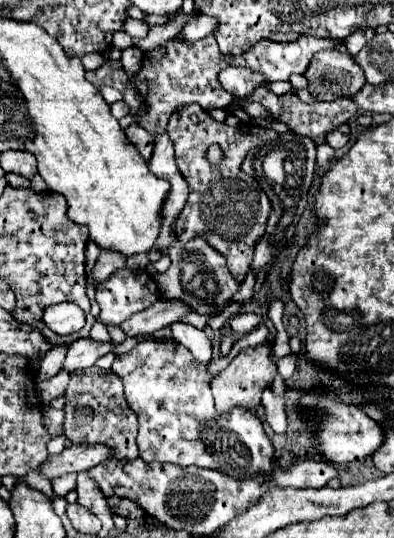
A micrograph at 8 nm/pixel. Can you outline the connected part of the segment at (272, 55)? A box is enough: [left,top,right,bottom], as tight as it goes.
[237,37,345,81]

